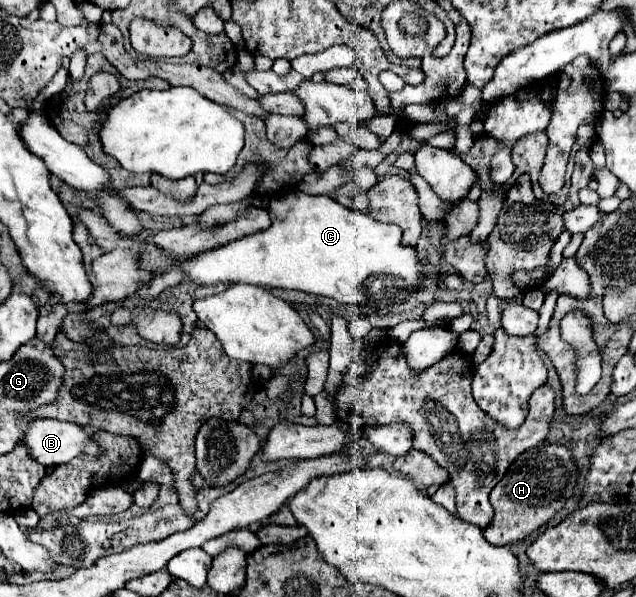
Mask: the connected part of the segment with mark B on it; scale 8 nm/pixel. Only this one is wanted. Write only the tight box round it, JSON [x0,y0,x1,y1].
[23,419,103,467]

